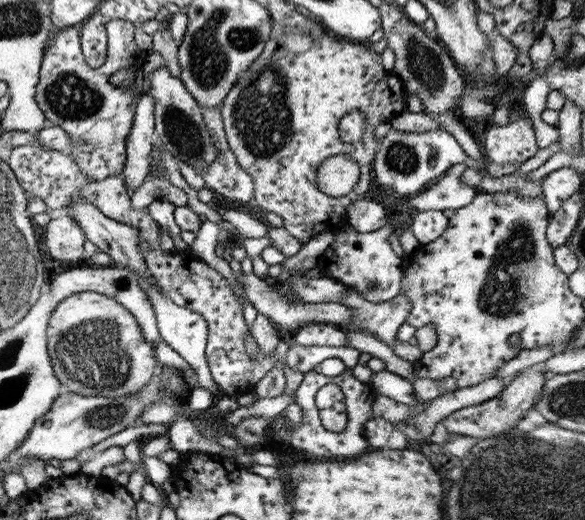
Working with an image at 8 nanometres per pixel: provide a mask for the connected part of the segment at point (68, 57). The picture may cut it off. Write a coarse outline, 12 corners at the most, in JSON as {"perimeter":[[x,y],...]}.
{"perimeter":[[106,23],[89,68],[79,26],[47,40],[34,99],[88,180],[123,171],[134,23]]}

